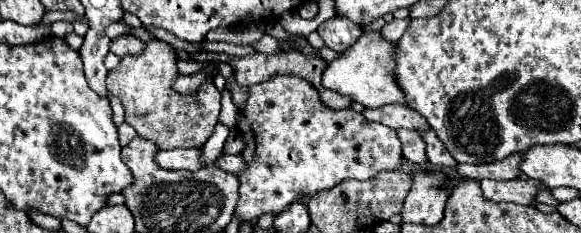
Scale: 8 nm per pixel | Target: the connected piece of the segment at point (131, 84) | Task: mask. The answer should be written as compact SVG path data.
M150 41L146 53L138 57L124 57L120 65L108 71L106 87L122 101L124 121L136 129L136 133L152 141L158 149L176 147L202 147L214 133L220 113L220 91L212 81L200 87L200 93L184 97L172 93L172 81L178 77L176 53L164 41Z

